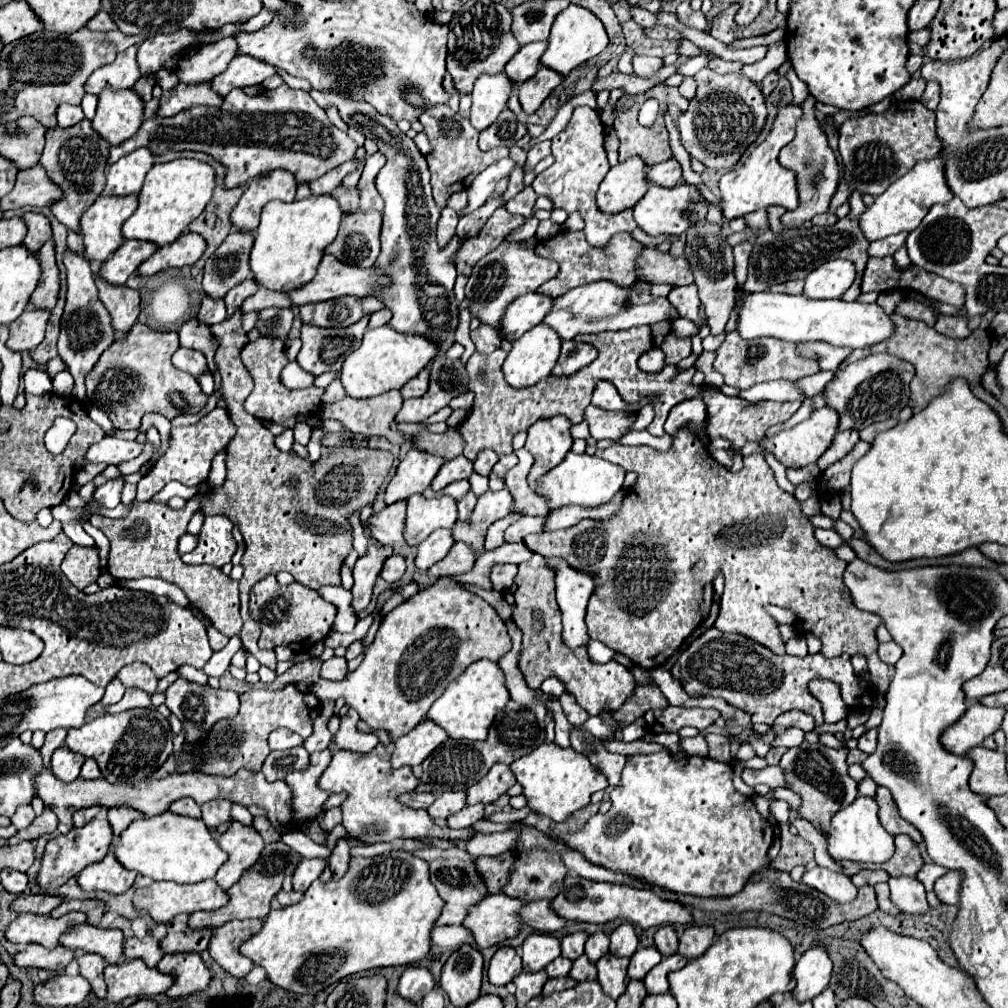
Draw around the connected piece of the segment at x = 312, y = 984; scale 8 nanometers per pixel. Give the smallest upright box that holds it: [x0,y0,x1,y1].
[240,849,444,995]

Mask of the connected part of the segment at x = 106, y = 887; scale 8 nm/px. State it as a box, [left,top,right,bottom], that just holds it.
[78,853,136,895]

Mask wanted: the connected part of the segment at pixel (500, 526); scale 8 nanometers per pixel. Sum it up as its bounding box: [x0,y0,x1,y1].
[484,513,522,551]

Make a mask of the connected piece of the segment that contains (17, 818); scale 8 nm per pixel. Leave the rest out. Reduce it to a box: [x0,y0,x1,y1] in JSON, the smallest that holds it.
[12,805,34,829]

